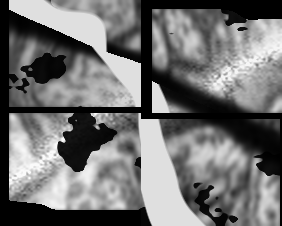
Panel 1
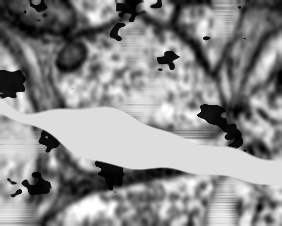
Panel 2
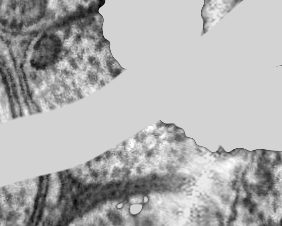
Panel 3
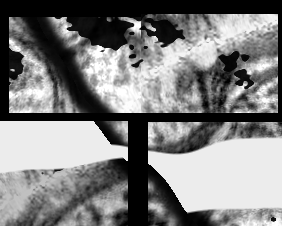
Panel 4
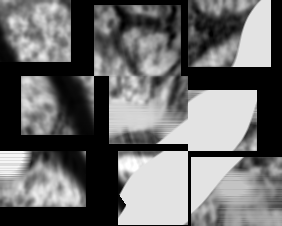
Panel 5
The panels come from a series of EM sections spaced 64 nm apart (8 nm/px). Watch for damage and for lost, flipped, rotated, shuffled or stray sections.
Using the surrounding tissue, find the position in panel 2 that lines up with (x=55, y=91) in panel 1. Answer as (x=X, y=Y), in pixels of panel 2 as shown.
(x=71, y=79)

